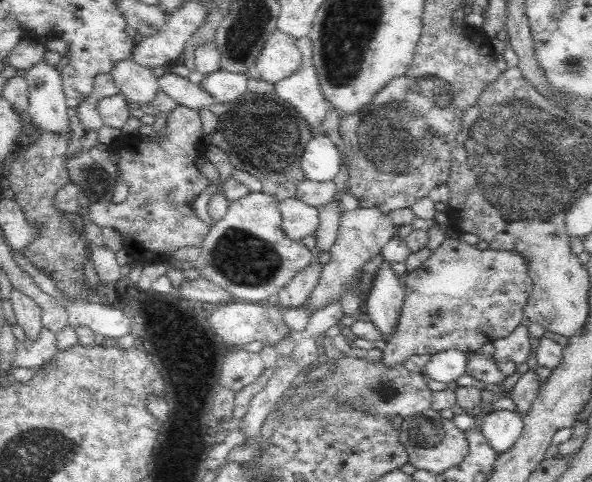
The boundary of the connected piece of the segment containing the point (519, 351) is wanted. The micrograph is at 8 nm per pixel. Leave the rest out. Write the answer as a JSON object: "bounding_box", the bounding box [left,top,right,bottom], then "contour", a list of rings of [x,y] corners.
{"bounding_box":[491,325,535,365],"contour":[[[520,325],[505,338],[495,339],[494,353],[491,355],[493,363],[504,363],[512,361],[516,365],[524,363],[530,357],[530,351],[534,349],[535,341],[524,325]]]}

